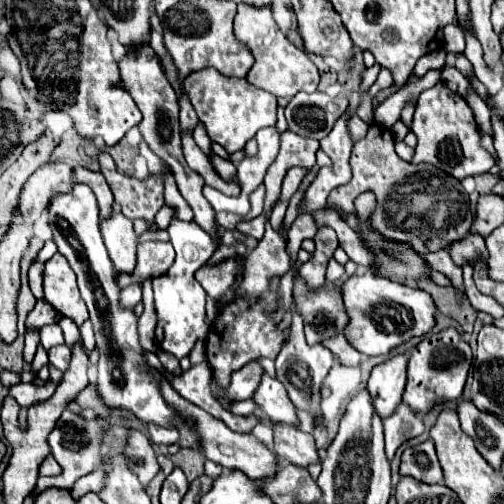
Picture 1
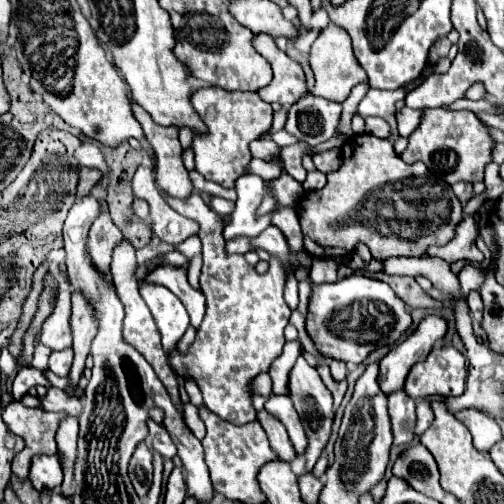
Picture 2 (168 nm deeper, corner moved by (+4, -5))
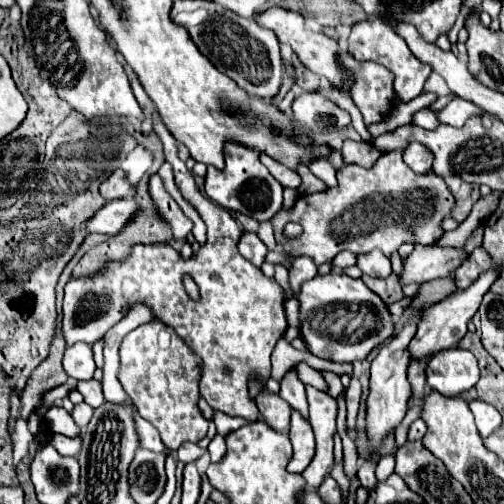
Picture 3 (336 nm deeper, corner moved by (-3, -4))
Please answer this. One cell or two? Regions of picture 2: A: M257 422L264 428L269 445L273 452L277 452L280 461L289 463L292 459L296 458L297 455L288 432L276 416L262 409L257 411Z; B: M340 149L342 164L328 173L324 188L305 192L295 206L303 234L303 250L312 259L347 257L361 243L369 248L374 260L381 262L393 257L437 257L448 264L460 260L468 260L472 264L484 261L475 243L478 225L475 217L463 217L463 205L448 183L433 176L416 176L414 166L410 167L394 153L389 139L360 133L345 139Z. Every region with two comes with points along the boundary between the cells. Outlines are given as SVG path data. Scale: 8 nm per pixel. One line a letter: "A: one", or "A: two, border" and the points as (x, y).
A: one
B: two, border (463, 217), (454, 228), (454, 234), (450, 239), (441, 245), (432, 244), (423, 256)

